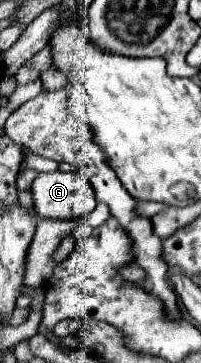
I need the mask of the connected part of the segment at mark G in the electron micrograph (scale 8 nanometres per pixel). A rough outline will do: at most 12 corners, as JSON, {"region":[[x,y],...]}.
{"region":[[41,172],[39,218],[71,220],[97,206],[81,172]]}

